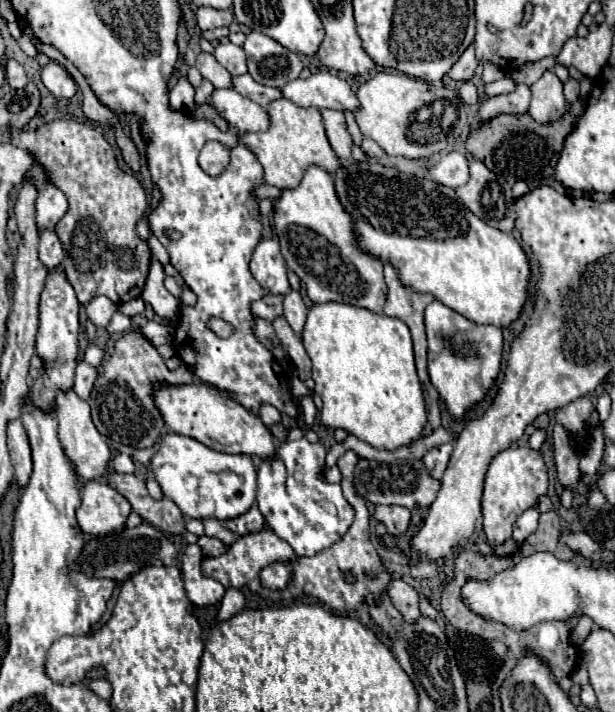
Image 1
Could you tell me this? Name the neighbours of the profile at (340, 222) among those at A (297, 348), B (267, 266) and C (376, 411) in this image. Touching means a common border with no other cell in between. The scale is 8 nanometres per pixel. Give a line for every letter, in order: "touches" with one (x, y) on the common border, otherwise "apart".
A: apart
B: touches (281, 251)
C: touches (349, 304)

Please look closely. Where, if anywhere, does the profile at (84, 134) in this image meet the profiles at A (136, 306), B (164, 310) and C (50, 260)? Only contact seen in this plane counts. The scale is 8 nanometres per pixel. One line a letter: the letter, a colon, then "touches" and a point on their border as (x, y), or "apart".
A: touches (129, 300)
B: touches (145, 279)
C: touches (61, 244)

